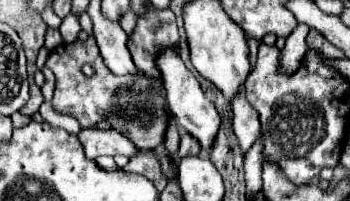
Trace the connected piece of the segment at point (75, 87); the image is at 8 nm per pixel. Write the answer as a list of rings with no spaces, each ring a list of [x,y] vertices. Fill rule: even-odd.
[[[89,36],[87,40],[75,40],[71,44],[61,44],[55,48],[55,54],[49,54],[49,60],[47,60],[47,66],[53,70],[55,78],[57,78],[57,88],[55,88],[55,96],[51,100],[53,108],[61,114],[69,114],[73,116],[83,128],[91,128],[95,126],[97,122],[105,120],[109,122],[109,126],[113,130],[119,130],[121,134],[125,134],[127,138],[131,138],[131,142],[135,144],[137,150],[145,152],[145,150],[155,150],[157,146],[163,144],[163,130],[167,130],[167,104],[165,104],[165,90],[163,90],[163,82],[161,78],[151,78],[151,76],[145,76],[145,74],[135,74],[135,76],[115,76],[111,74],[111,70],[107,70],[107,66],[103,64],[103,58],[99,54],[99,48],[95,44],[95,38]],[[83,64],[93,64],[95,66],[95,76],[97,80],[93,78],[87,78],[83,72],[81,72],[81,66]]]

